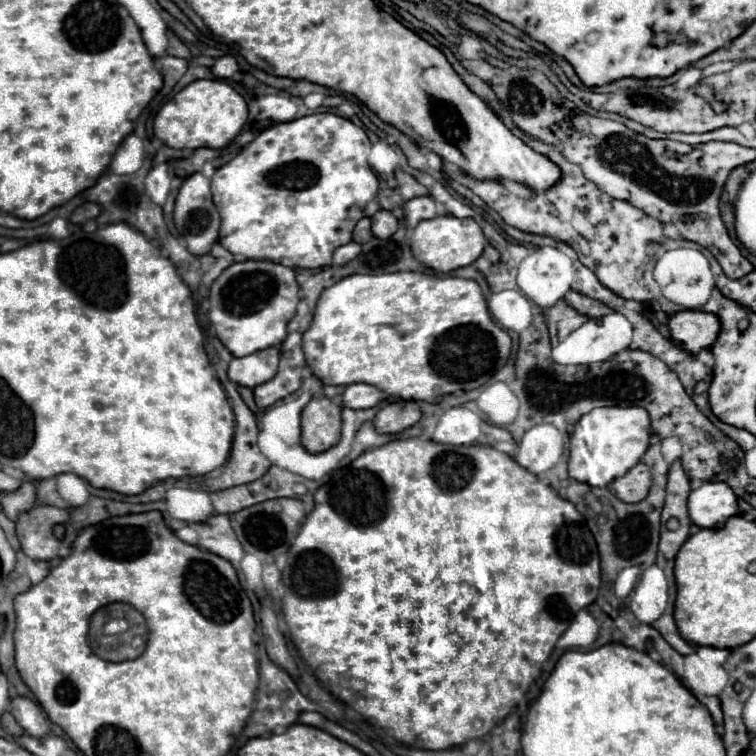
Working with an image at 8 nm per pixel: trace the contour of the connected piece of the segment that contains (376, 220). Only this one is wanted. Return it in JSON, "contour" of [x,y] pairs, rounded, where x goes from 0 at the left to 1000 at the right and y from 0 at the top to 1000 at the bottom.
{"contour":[[[500,278],[495,286],[492,286],[492,307],[497,315],[516,315],[521,307],[526,304],[526,291],[521,288],[519,280],[513,278]]]}

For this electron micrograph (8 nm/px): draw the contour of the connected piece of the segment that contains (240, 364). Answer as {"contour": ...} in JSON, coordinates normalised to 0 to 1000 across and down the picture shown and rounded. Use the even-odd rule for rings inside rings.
{"contour":[[[352,460],[323,474],[307,474],[302,484],[302,500],[317,511],[339,513],[365,495],[368,471],[370,466],[365,460]]]}

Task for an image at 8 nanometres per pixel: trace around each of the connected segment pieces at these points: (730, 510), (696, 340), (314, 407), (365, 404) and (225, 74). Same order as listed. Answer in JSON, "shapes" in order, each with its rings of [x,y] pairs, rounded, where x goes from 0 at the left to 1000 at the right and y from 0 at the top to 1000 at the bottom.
{"shapes":[[[[929,638],[926,646],[913,651],[910,680],[913,680],[913,688],[923,698],[947,698],[947,696],[958,693],[966,683],[976,680],[976,659],[971,656],[968,646],[963,640],[958,640],[958,638]]],[[[905,410],[886,421],[884,426],[889,452],[913,468],[923,468],[939,460],[952,442],[952,421],[929,410]]],[[[413,526],[399,542],[399,590],[413,598],[431,598],[450,582],[452,540],[434,526]]],[[[463,508],[452,526],[458,540],[495,540],[505,529],[505,519],[489,508]]],[[[294,74],[294,77],[286,77],[283,87],[280,87],[280,98],[286,103],[307,103],[307,98],[315,95],[315,85],[310,79],[310,74]]]]}

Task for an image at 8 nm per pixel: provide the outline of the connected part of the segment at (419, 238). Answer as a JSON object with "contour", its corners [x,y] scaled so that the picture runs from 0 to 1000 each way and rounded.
{"contour":[[[579,286],[571,291],[556,294],[545,310],[542,310],[542,328],[548,341],[574,360],[598,360],[611,352],[624,349],[630,341],[635,341],[638,331],[643,325],[643,315],[638,310],[638,302],[624,288],[603,288],[603,286]]]}

